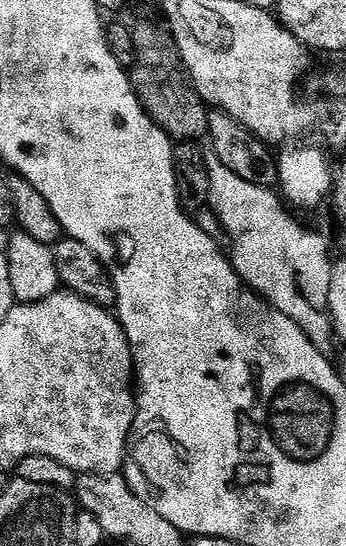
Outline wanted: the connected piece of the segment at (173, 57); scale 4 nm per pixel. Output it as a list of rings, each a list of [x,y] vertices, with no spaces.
[[[141,22],[133,30],[133,54],[137,57],[137,63],[131,66],[131,81],[133,91],[139,96],[143,108],[151,116],[151,120],[163,132],[169,135],[177,144],[193,144],[204,139],[209,133],[210,107],[206,106],[196,90],[193,89],[189,75],[185,72],[185,67],[181,65],[181,53],[175,44],[172,34],[164,25],[156,26],[153,22]]]

